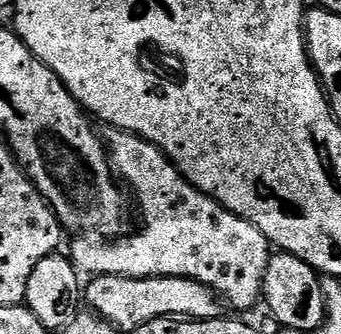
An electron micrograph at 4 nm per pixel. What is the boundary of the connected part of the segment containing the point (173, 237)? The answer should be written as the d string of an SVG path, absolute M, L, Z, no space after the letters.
M110 129L108 133L107 153L110 163L116 177L123 182L125 178L124 185L137 193L137 206L141 209L145 227L138 234L130 233L112 244L92 246L89 243L92 241L77 240L73 246L73 254L71 253L73 265L82 271L90 270L90 275L93 276L122 274L124 278L190 278L209 287L214 294L220 296L226 303L229 301L237 310L249 310L256 302L258 305L262 301L263 276L271 257L271 244L263 236L263 232L259 232L255 224L223 208L210 194L196 190L177 171L173 161L155 144L126 130Z

